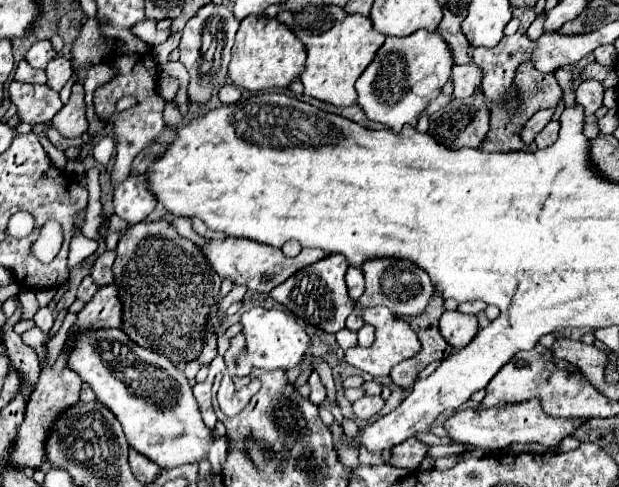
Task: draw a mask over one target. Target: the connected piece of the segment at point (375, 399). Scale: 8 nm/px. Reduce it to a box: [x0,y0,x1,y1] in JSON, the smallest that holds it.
[352,396,384,420]

